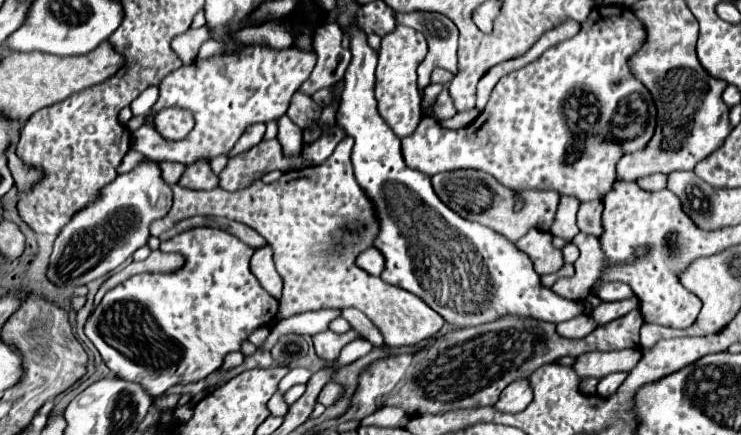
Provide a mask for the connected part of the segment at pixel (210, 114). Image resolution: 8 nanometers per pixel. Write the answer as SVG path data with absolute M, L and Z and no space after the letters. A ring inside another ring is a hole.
M248 45L236 53L218 53L206 59L196 59L192 65L176 69L160 83L160 99L146 115L144 125L132 133L132 147L152 161L178 161L194 163L198 159L212 159L234 147L238 137L248 125L266 123L286 113L292 95L308 79L316 65L316 53L304 51L296 45L286 49L272 49L268 45ZM166 107L180 107L194 113L194 131L176 143L162 139L154 131L154 115Z

